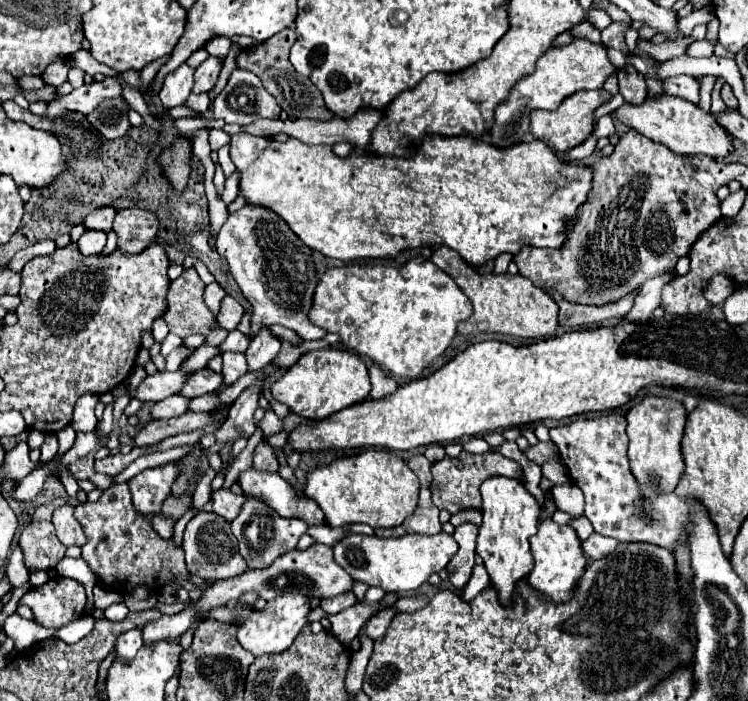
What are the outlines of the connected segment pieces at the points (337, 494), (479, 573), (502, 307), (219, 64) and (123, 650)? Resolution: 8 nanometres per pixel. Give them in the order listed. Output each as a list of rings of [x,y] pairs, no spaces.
[[[367,450],[315,468],[307,474],[303,492],[319,504],[329,526],[363,522],[371,528],[393,528],[413,514],[419,500],[419,486],[417,474],[403,458],[387,450]]]
[[[475,566],[473,568],[473,574],[471,574],[471,580],[467,582],[465,590],[463,590],[463,596],[469,600],[469,598],[475,598],[479,592],[483,592],[485,588],[491,586],[491,578],[487,574],[487,570],[483,566]]]
[[[435,246],[431,260],[453,276],[453,280],[459,284],[459,288],[469,296],[473,302],[473,316],[459,326],[459,334],[473,334],[473,332],[501,332],[501,334],[513,334],[521,338],[543,338],[553,336],[557,330],[557,304],[555,300],[545,294],[541,288],[537,288],[531,280],[527,280],[521,274],[495,274],[487,272],[483,274],[477,268],[471,268],[455,250],[449,246]]]
[[[209,56],[197,70],[195,70],[195,86],[193,86],[193,92],[199,94],[199,92],[209,92],[217,78],[219,78],[219,72],[223,68],[223,60],[217,58],[217,56]]]
[[[129,630],[125,634],[121,634],[117,638],[117,644],[115,644],[115,658],[123,658],[123,660],[131,660],[137,650],[143,646],[143,640],[141,640],[141,630]]]

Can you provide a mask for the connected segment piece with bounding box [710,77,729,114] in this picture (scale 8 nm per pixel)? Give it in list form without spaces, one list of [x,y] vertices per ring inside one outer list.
[[[717,77],[716,84],[711,93],[710,112],[713,114],[718,114],[721,112],[729,111],[729,108],[724,104],[724,102],[720,96],[720,91],[721,91],[723,84],[725,84],[725,80],[723,80],[723,78]]]

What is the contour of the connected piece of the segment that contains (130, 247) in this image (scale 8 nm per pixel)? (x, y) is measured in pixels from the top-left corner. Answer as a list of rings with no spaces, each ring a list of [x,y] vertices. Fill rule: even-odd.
[[[125,208],[117,212],[113,230],[119,234],[117,248],[123,254],[139,254],[149,242],[157,238],[159,222],[149,210]]]

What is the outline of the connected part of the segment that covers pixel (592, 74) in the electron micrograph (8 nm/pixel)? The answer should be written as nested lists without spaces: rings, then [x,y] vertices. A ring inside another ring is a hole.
[[[575,38],[567,46],[551,46],[539,62],[537,70],[519,80],[517,86],[513,88],[511,96],[501,102],[495,110],[495,124],[491,128],[493,134],[493,144],[507,148],[523,140],[523,136],[529,132],[529,112],[533,108],[543,108],[543,110],[555,110],[559,102],[579,90],[601,90],[605,80],[615,74],[617,68],[611,64],[607,48],[603,44],[595,46],[593,42],[587,42],[583,38]]]

